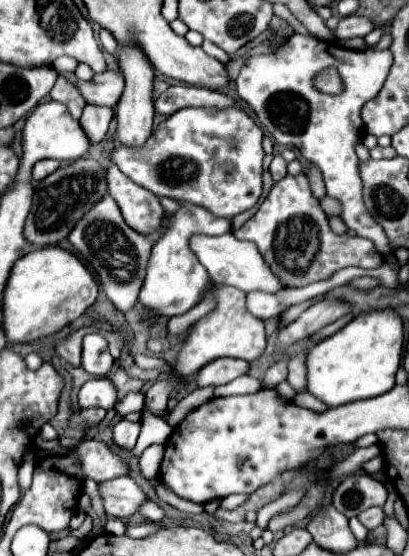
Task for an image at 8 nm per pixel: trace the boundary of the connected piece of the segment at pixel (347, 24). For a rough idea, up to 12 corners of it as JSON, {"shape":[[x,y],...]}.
{"shape":[[365,16],[341,18],[337,40],[363,38],[375,28]]}

